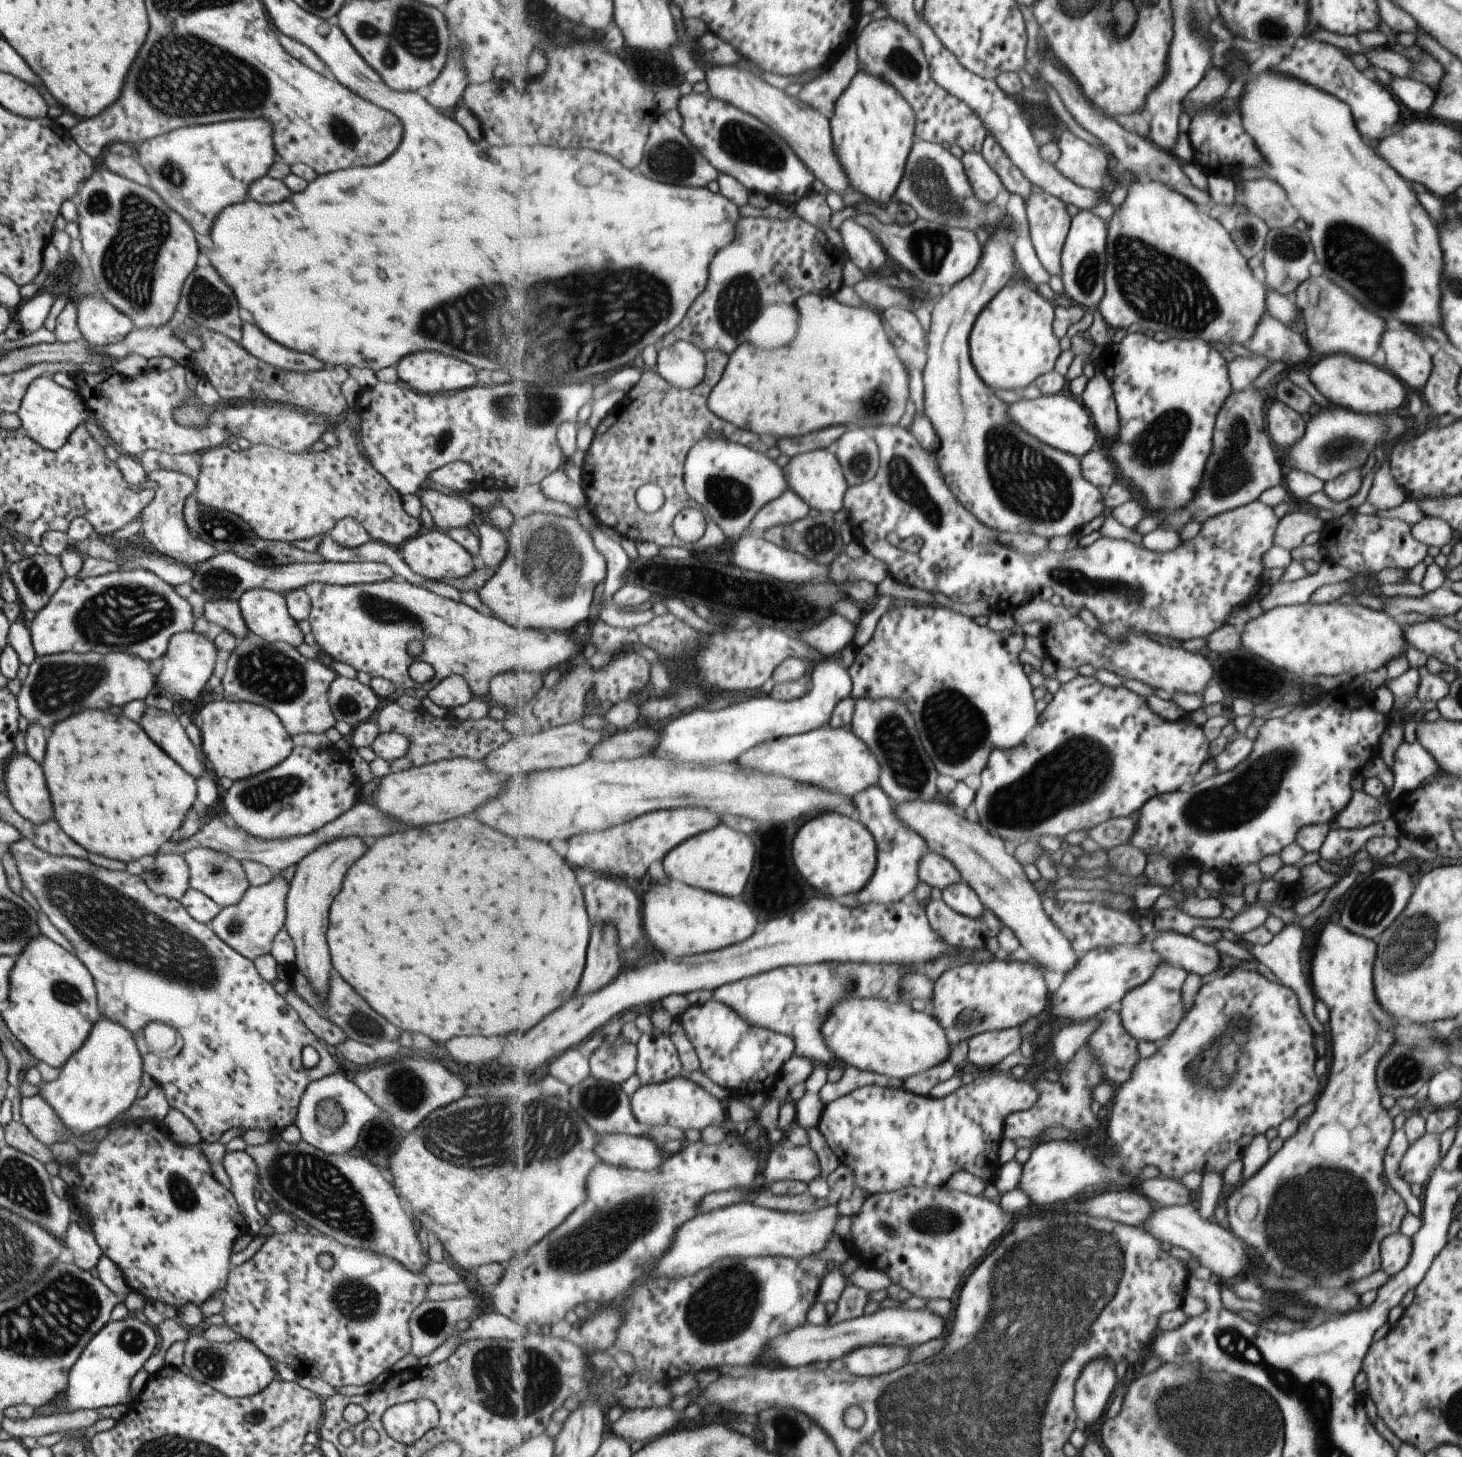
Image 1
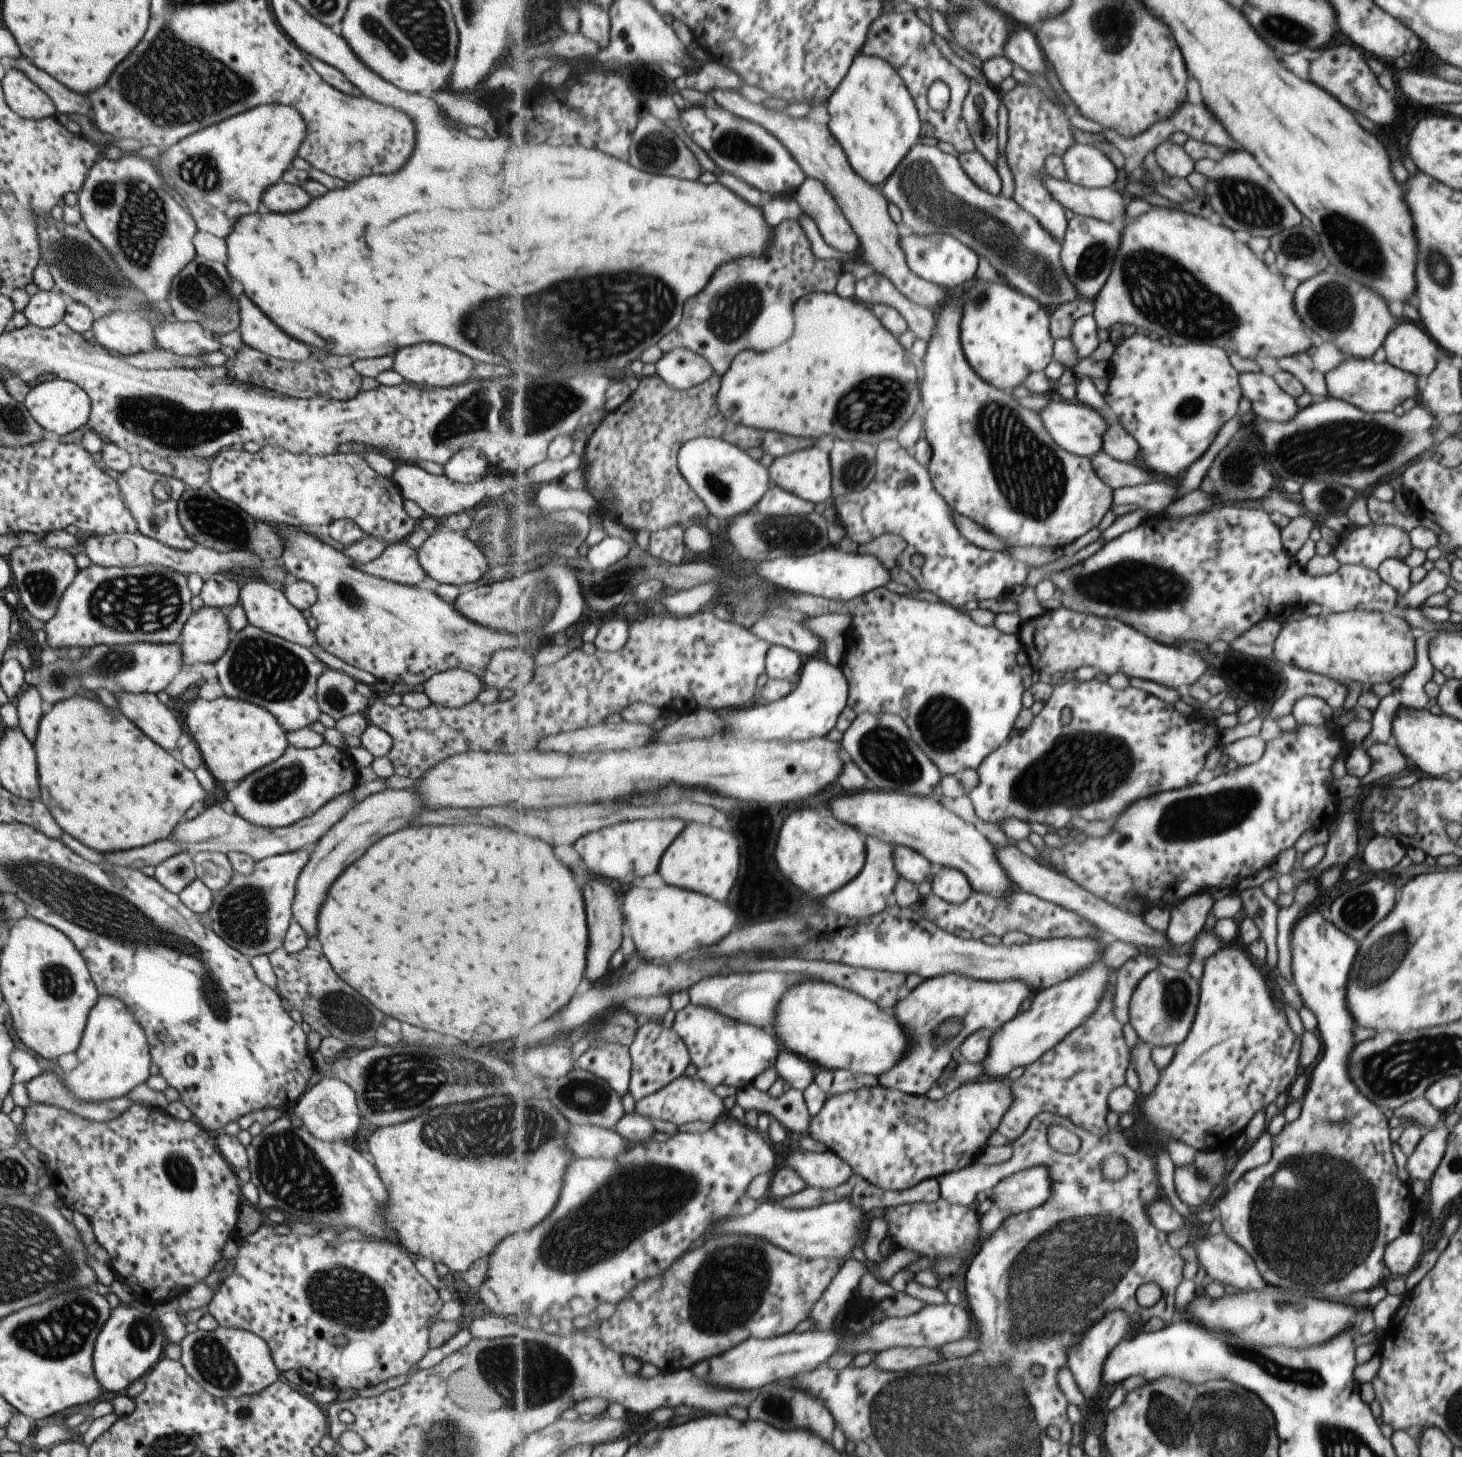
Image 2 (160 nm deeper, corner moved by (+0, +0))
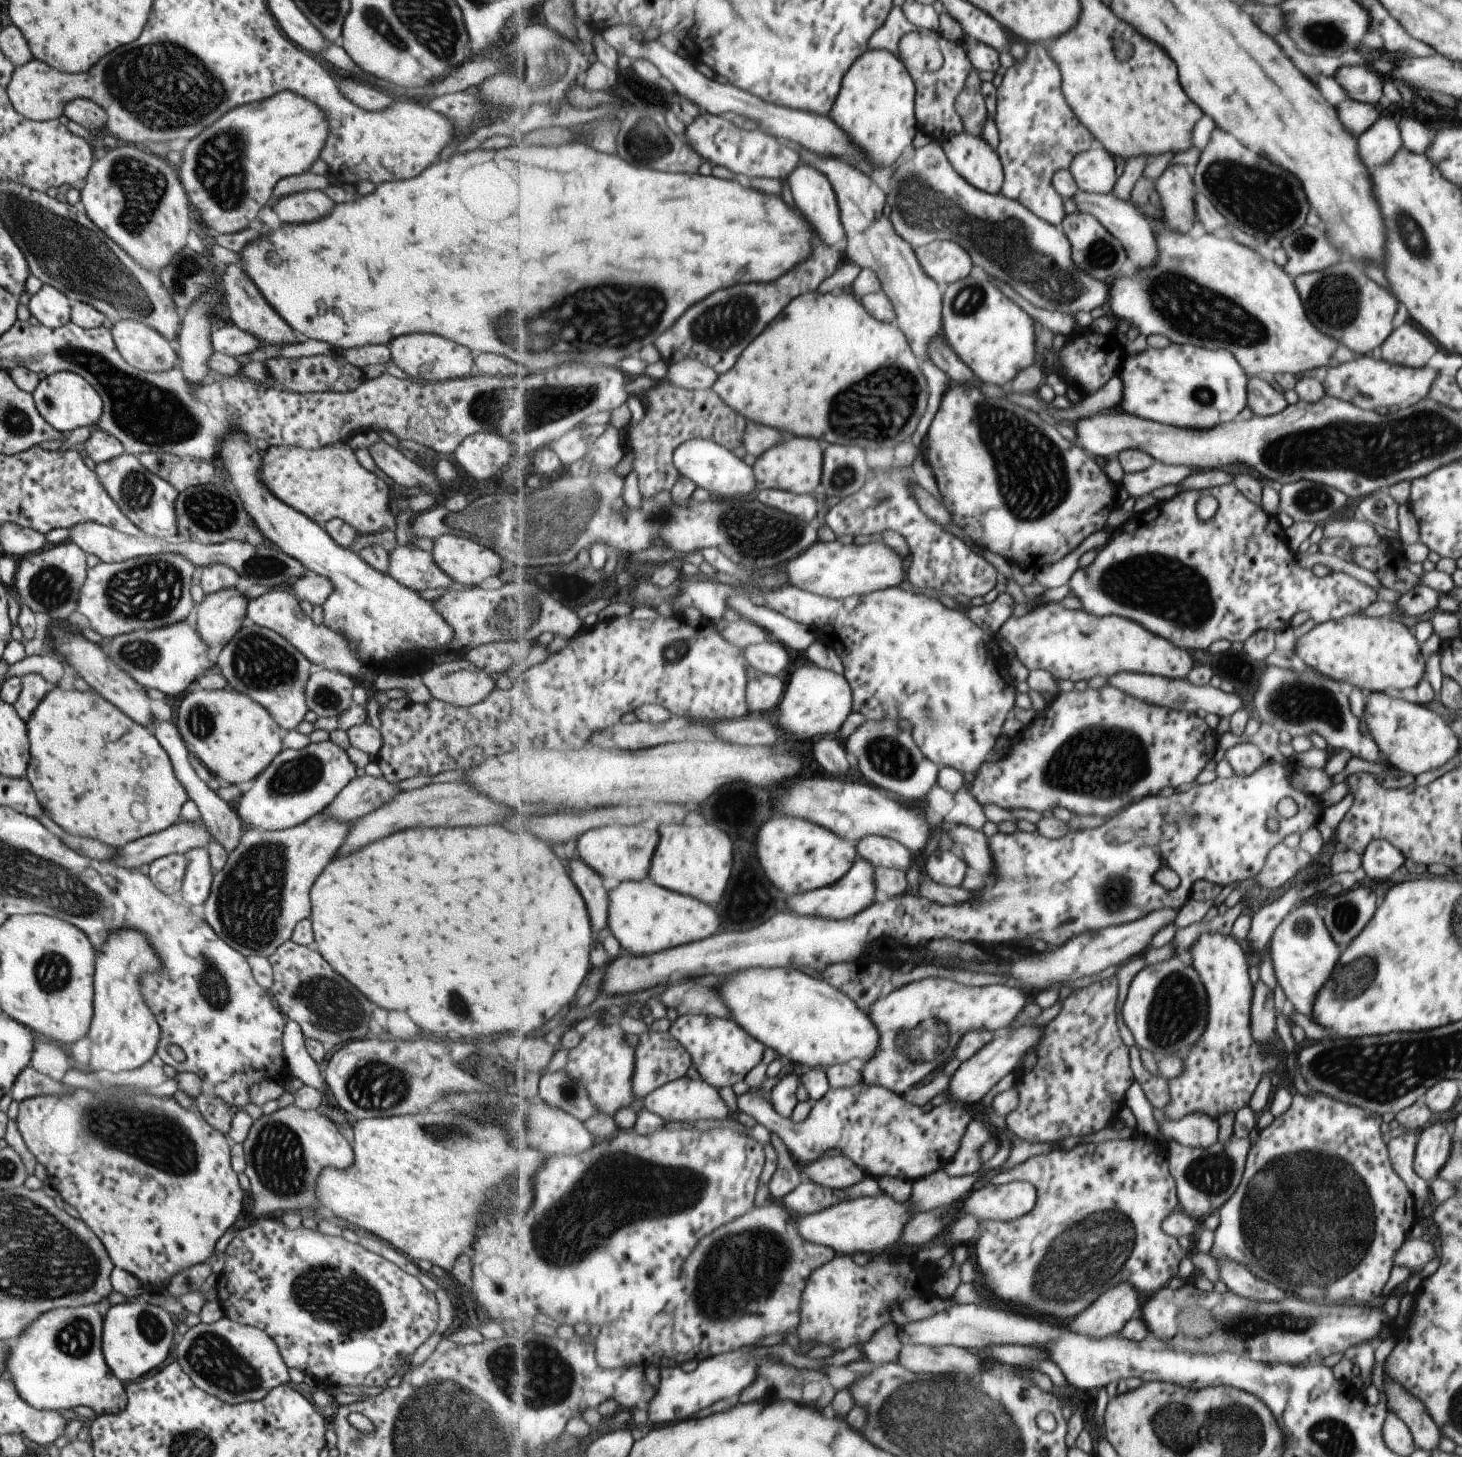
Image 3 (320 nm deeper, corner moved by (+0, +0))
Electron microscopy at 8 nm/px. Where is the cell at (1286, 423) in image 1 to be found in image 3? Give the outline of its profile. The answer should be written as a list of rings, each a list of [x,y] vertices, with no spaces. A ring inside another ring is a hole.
[[[1251,377],[1248,383],[1247,406],[1256,417],[1266,417],[1281,412],[1287,404],[1283,393],[1274,390],[1268,379]]]

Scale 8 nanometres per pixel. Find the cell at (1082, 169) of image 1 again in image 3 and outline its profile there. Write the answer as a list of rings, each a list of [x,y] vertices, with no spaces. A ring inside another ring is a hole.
[[[1099,144],[1087,152],[1078,154],[1069,169],[1081,191],[1111,193],[1118,184],[1115,158]]]

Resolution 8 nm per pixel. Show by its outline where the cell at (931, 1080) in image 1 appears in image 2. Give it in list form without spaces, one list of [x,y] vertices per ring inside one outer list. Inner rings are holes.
[[[947,973],[938,977],[924,980],[894,1006],[894,1015],[910,1034],[908,1053],[891,1070],[884,1072],[877,1078],[879,1084],[890,1089],[897,1088],[907,1094],[927,1094],[937,1080],[941,1078],[943,1070],[951,1064],[953,1052],[960,1049],[962,1044],[974,1032],[981,1029],[996,1031],[1019,1014],[1023,1002],[1033,998],[1035,992],[1023,981],[982,981],[972,979],[957,973]]]

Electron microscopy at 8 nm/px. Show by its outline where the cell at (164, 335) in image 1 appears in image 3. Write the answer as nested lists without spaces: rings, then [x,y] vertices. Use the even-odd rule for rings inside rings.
[[[226,322],[222,328],[210,330],[210,343],[215,352],[223,352],[232,357],[248,355],[259,346],[263,346],[259,337],[237,328],[231,322]]]

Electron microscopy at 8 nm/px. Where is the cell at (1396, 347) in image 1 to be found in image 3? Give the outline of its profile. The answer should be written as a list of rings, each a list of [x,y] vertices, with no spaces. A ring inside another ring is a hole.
[[[1407,320],[1401,326],[1395,326],[1394,332],[1379,345],[1379,350],[1381,359],[1385,362],[1421,368],[1433,356],[1435,346],[1423,332],[1419,332]]]

